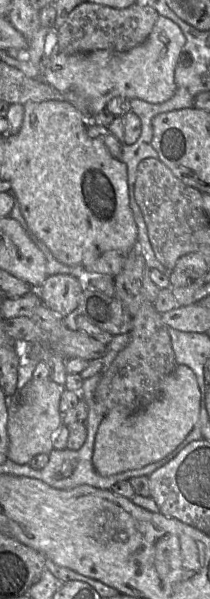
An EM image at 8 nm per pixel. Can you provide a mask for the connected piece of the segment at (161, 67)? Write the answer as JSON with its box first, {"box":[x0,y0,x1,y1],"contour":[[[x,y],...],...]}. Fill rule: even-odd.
{"box":[41,16,186,117],"contour":[[[159,16],[147,40],[125,52],[113,50],[96,50],[89,53],[66,54],[54,56],[41,74],[41,80],[65,94],[65,101],[71,103],[86,117],[93,117],[107,106],[114,97],[141,99],[148,103],[158,104],[171,99],[176,93],[175,68],[186,43],[186,38],[172,20]]]}

